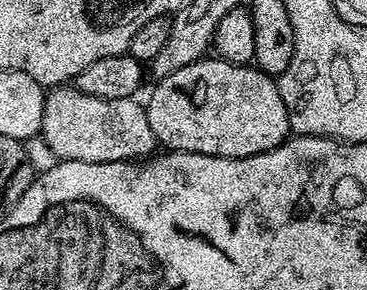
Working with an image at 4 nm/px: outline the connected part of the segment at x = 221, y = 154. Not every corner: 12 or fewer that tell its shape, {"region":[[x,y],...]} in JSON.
{"region":[[218,56],[158,79],[156,143],[218,158],[292,133],[278,81]]}

